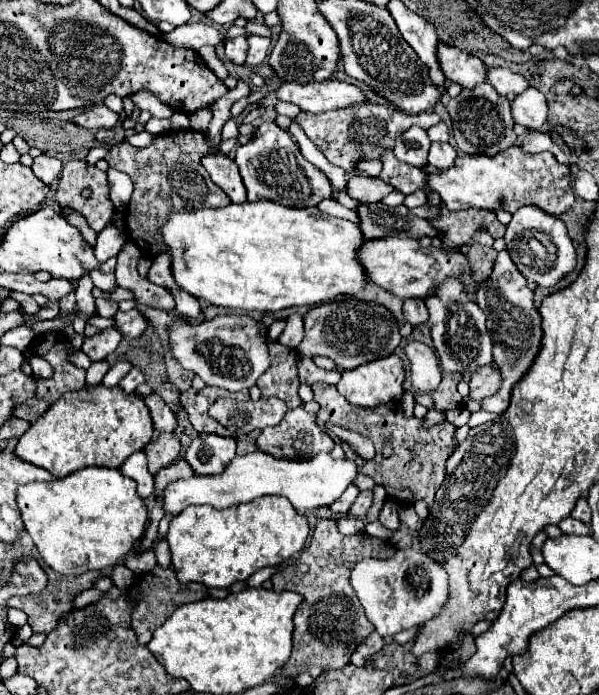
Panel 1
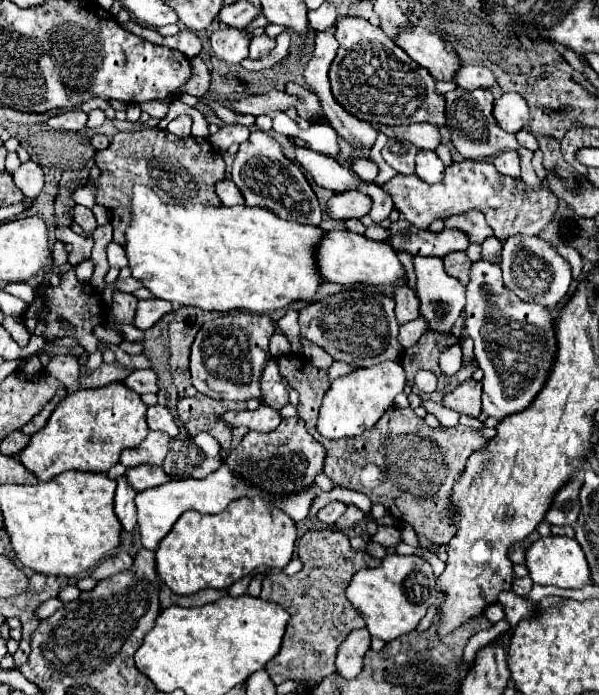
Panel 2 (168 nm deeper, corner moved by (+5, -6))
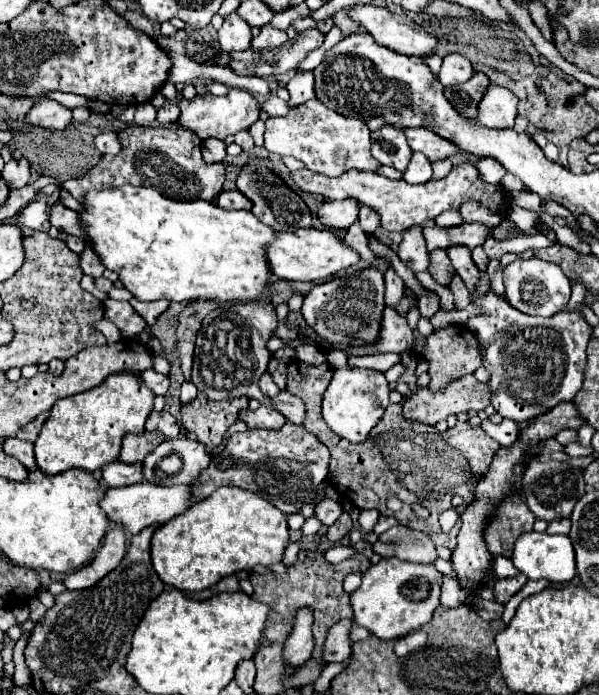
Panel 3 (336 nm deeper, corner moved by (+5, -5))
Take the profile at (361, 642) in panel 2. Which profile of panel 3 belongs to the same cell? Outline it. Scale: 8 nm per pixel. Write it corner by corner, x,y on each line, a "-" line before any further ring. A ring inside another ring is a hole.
340,620
332,628
328,628
328,636
322,648
322,660
330,662
342,662
352,654
352,644
350,644
350,626
352,620

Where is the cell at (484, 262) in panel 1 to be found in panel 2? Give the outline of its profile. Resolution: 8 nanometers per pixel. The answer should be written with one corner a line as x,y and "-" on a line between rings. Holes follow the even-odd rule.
448,253
444,257
444,267
446,267
446,273
460,279
464,285
468,283
468,275
470,275
470,267
472,267
472,261
468,259
466,253

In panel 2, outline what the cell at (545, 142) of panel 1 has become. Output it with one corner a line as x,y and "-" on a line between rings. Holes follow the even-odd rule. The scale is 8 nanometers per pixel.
504,151
494,157
492,161
496,165
496,171
510,177
520,177
520,155
518,151

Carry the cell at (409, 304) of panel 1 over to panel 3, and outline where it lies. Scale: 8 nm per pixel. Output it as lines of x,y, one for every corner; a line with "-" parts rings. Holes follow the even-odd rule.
390,266
386,272
384,272
384,286
386,286
386,304
388,306
396,306
400,302
400,298
404,296
404,282
402,278
394,272
394,268

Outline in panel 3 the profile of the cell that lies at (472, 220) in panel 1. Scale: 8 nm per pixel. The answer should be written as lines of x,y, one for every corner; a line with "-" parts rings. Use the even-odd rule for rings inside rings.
470,200
464,206
460,206
460,214
462,214
464,222
480,222
488,228
496,228
504,220
504,218
500,218
500,214
488,210
488,206
484,206
476,200

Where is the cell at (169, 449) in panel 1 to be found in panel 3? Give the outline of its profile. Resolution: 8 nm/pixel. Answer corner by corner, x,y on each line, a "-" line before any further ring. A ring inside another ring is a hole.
142,432
142,434
126,434
122,438
122,450
120,460
126,464
138,464
150,454
160,442
164,440
164,434
160,432

